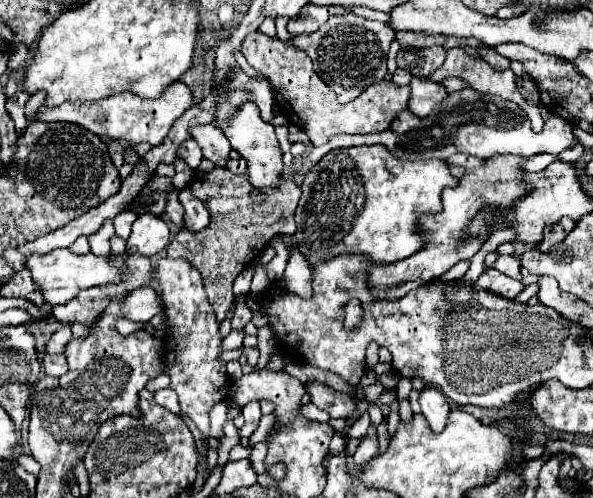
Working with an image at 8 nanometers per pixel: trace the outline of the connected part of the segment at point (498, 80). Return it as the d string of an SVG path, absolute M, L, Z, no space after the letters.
M450 49L448 51L448 57L446 57L446 61L444 61L444 65L440 67L440 69L436 69L428 79L432 79L432 81L442 81L442 79L446 79L446 77L460 77L460 79L464 79L472 89L476 89L476 91L480 91L480 93L490 93L490 95L500 95L500 97L504 97L504 99L508 99L508 101L514 101L514 103L518 103L524 111L526 111L526 115L530 117L530 123L532 123L532 131L540 131L542 127L544 127L544 121L542 121L542 117L540 117L540 113L538 113L538 105L528 105L524 99L522 99L522 95L518 93L518 89L516 89L516 83L514 83L514 73L510 71L510 69L504 69L504 71L498 71L498 69L494 69L494 67L490 67L484 59L478 59L478 57L474 57L474 55L470 55L470 53L466 53L464 49Z

